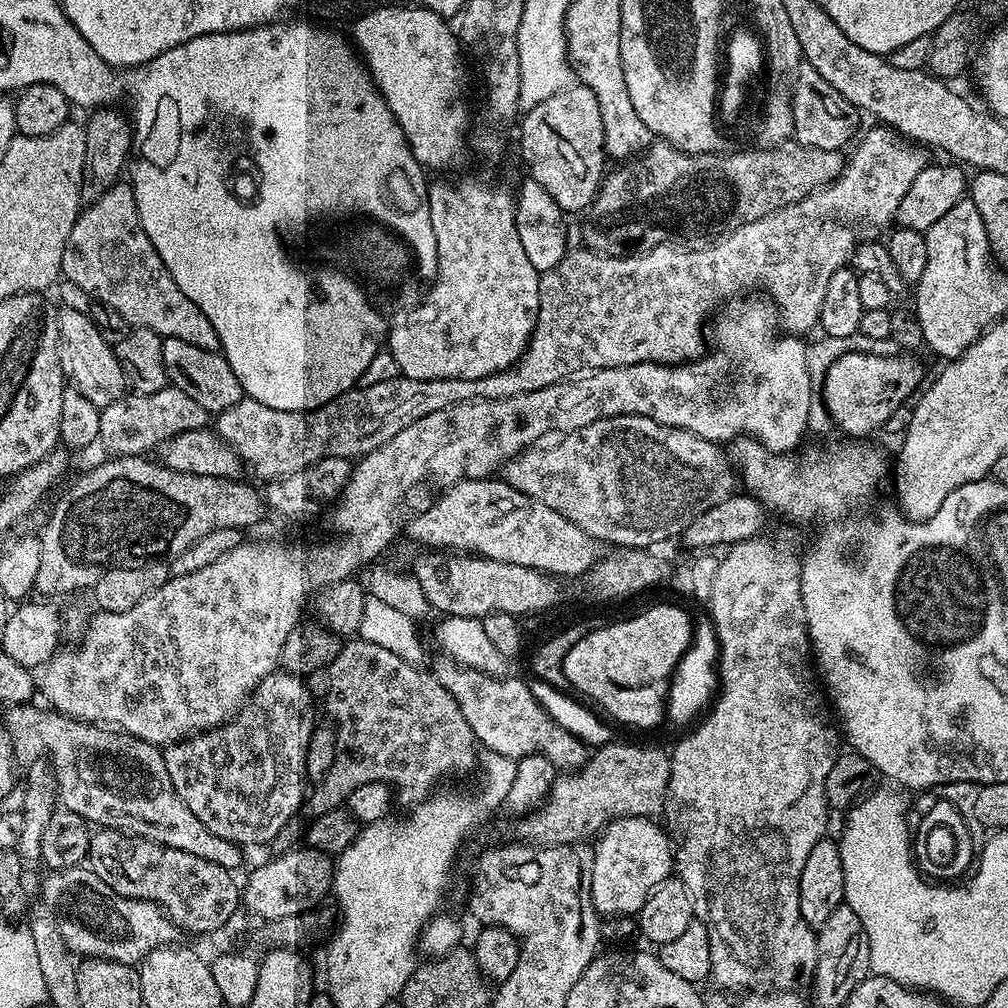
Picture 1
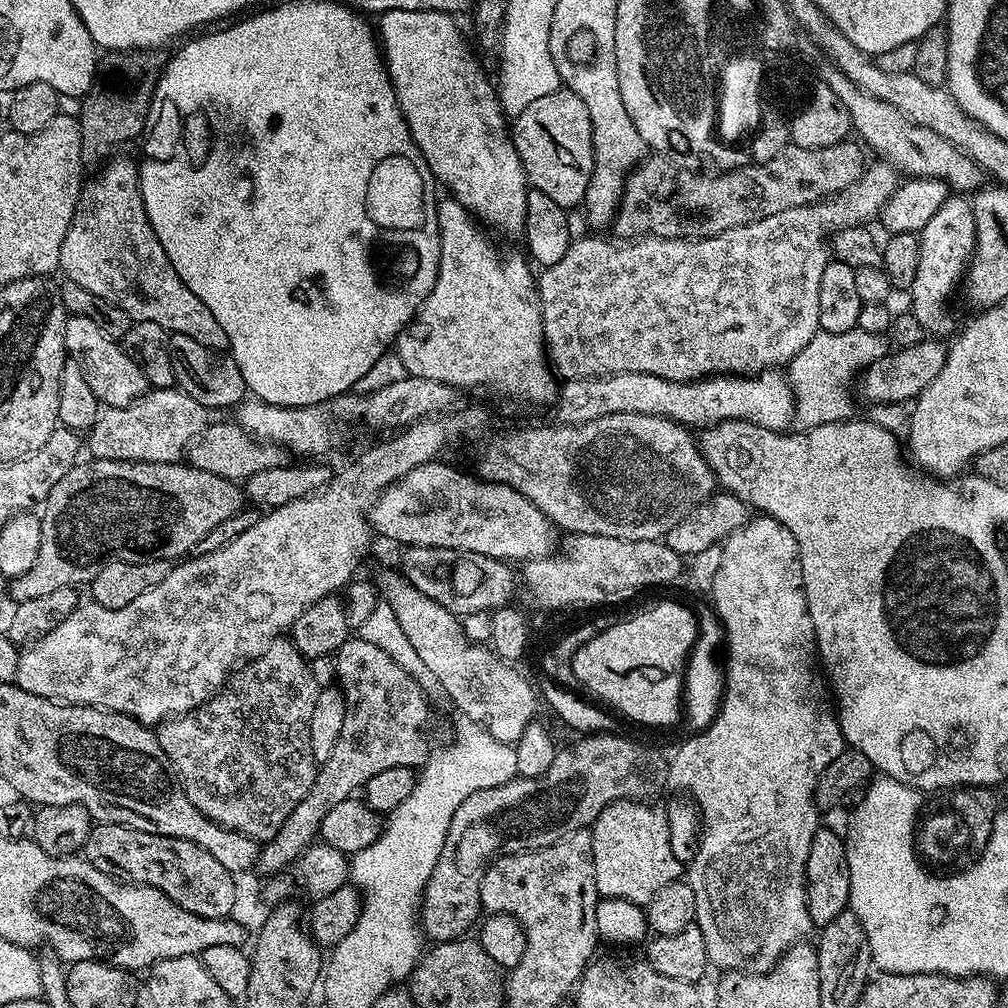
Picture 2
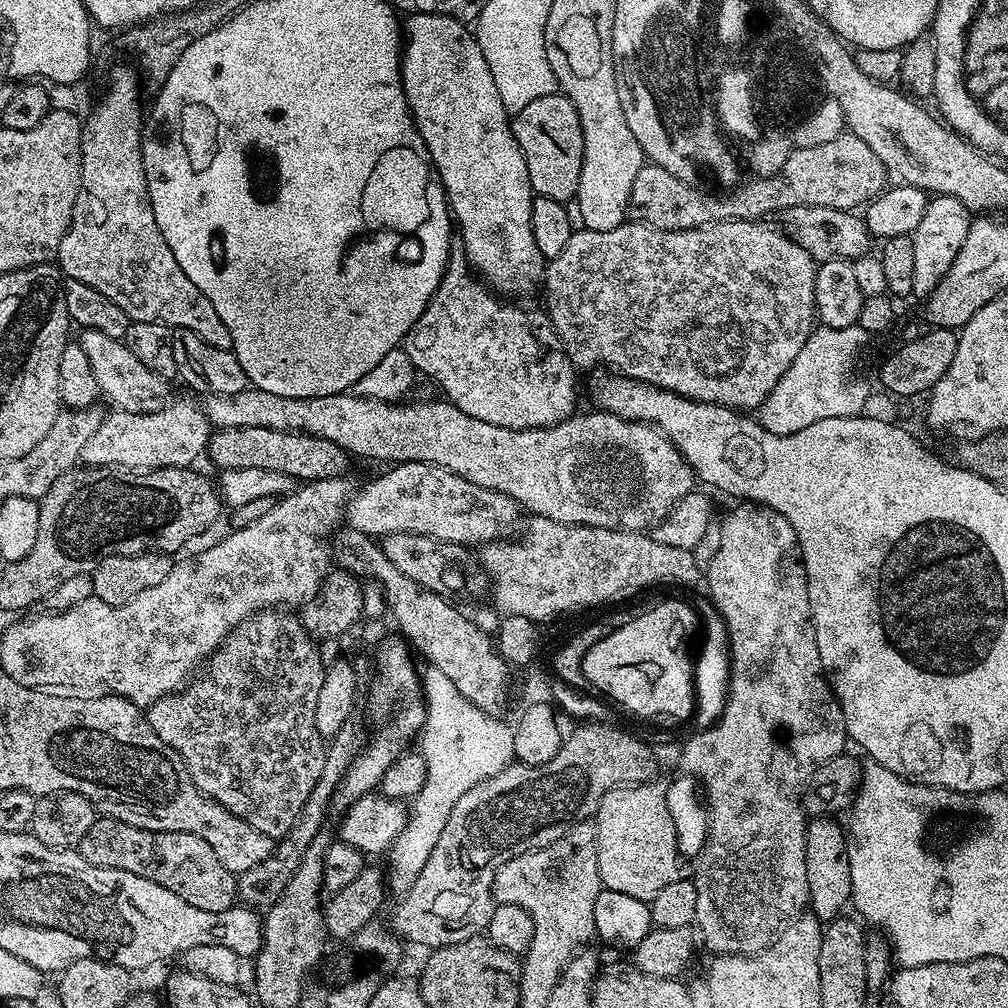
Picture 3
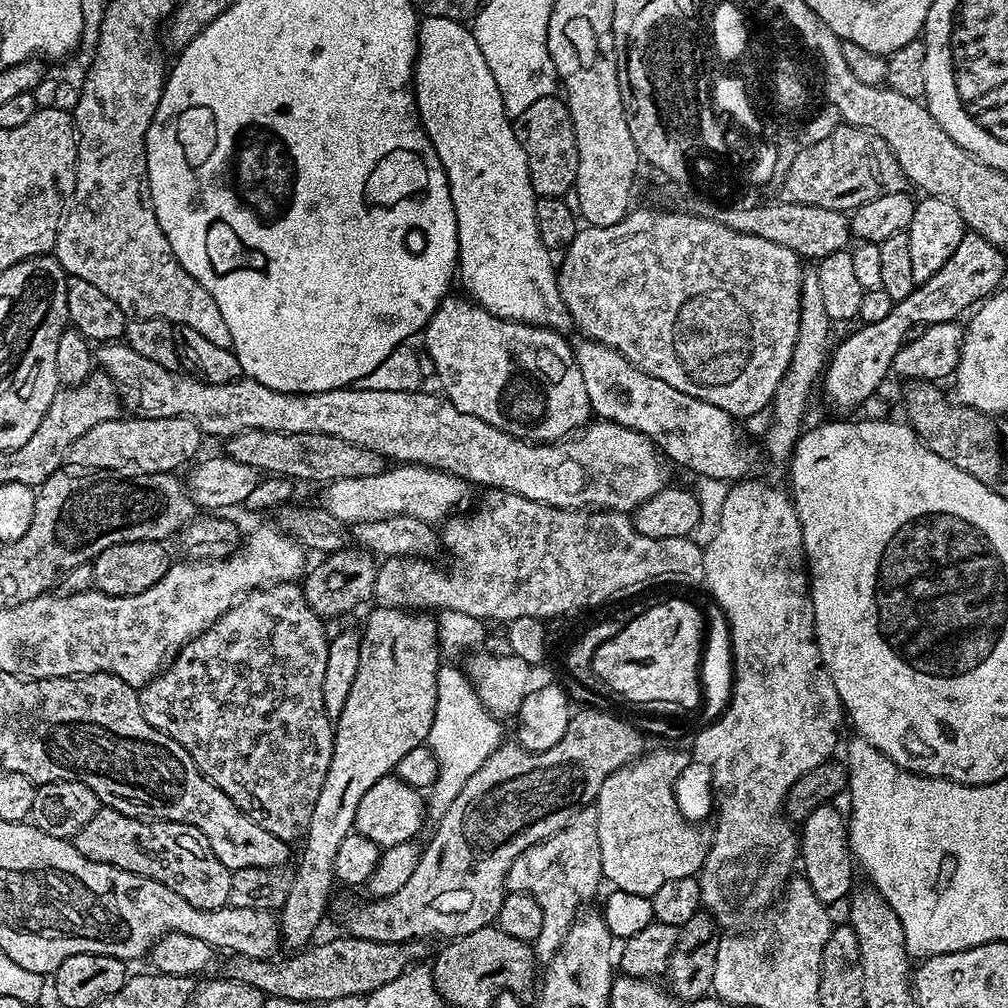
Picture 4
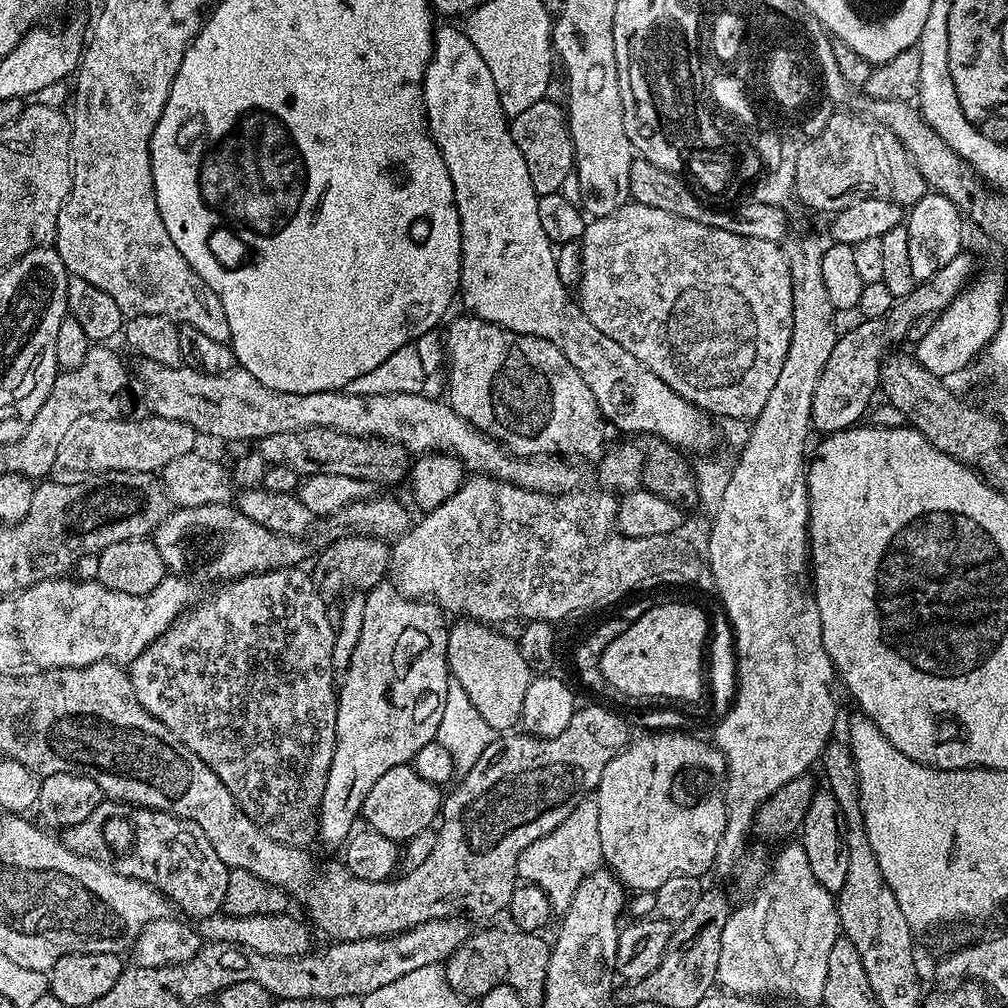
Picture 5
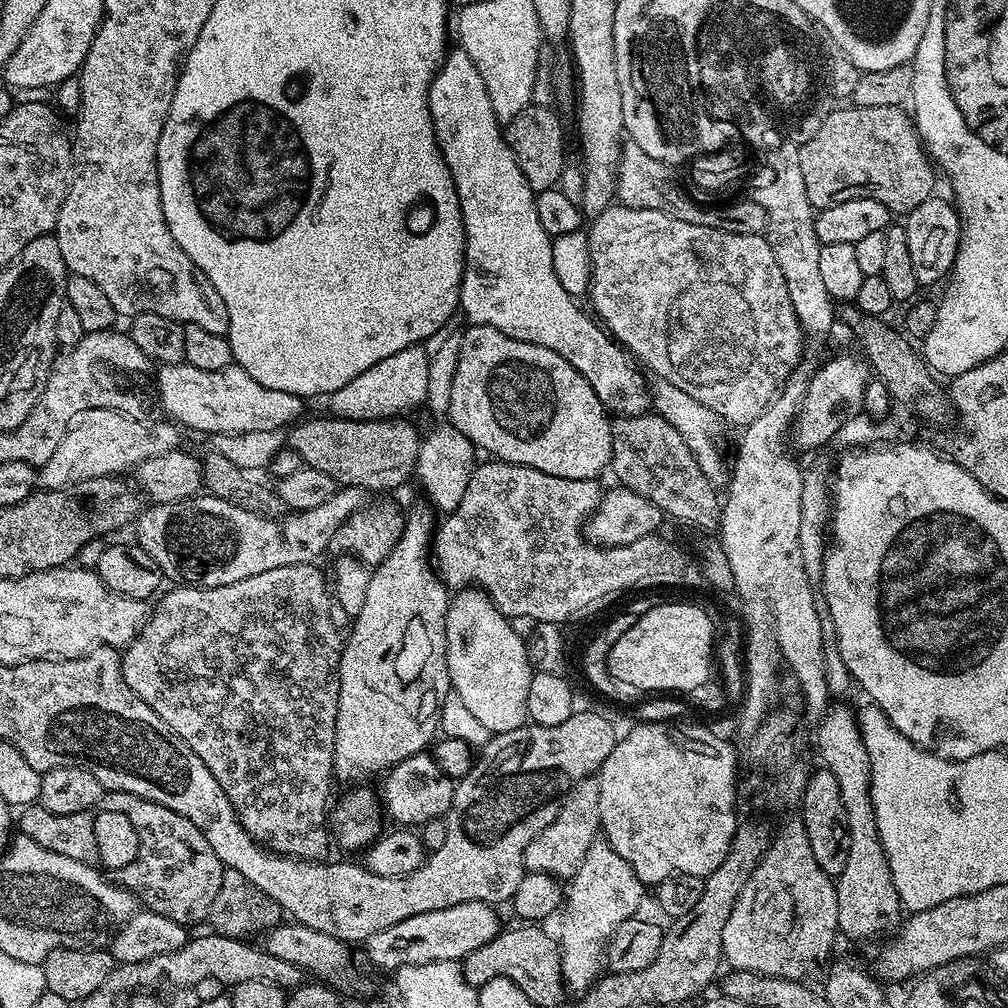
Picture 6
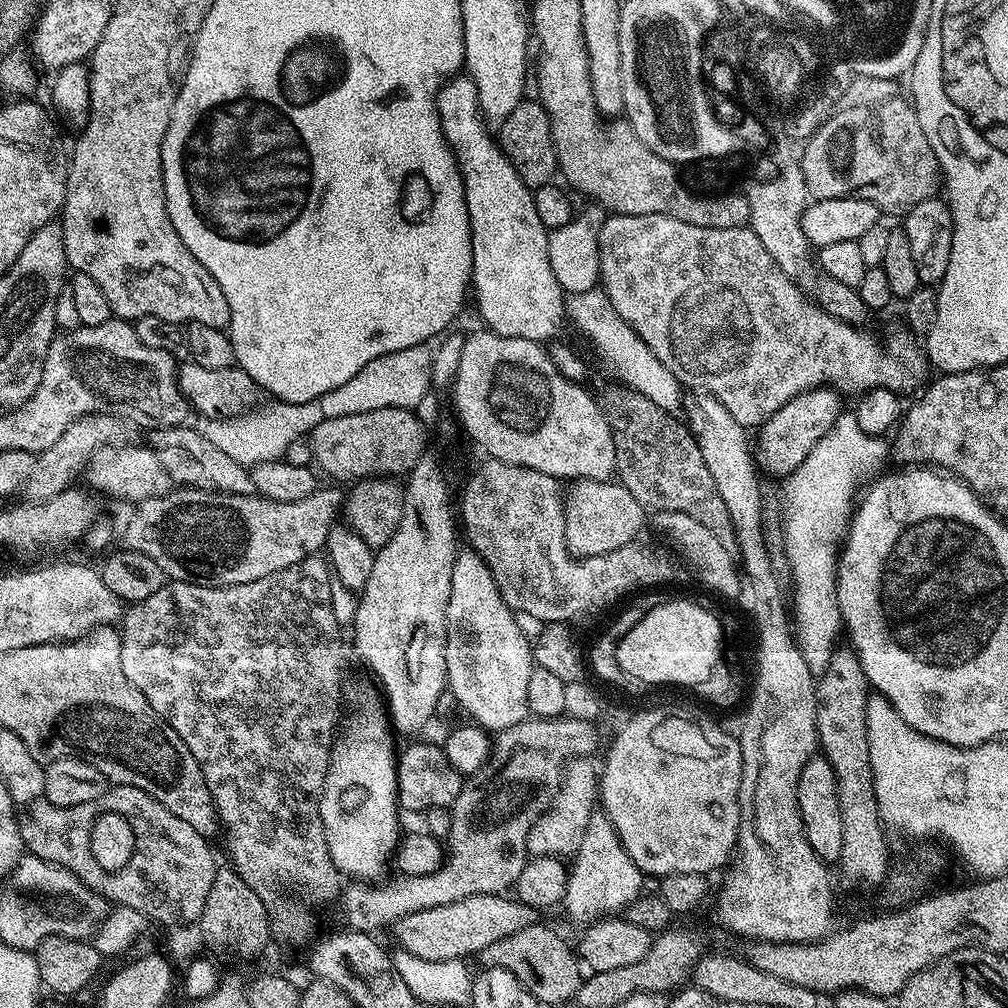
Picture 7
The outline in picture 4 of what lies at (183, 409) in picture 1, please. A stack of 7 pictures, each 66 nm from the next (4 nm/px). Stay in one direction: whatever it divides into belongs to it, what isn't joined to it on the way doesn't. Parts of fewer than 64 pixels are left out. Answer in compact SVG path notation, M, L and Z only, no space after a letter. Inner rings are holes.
M129 415L127 419L100 420L98 426L90 426L90 430L86 430L86 434L82 434L68 448L67 463L77 464L80 470L113 474L126 470L127 475L133 477L155 472L175 473L180 470L176 468L183 469L197 459L196 451L200 448L202 433L192 417L146 418Z

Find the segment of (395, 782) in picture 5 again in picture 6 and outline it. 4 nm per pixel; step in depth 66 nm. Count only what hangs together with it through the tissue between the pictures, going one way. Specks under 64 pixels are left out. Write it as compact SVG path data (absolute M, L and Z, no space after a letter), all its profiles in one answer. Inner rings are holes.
M427 751L398 762L388 769L383 780L382 808L387 819L389 816L393 820L391 823L396 826L423 826L431 820L447 817L456 793L452 777L440 769L438 762Z

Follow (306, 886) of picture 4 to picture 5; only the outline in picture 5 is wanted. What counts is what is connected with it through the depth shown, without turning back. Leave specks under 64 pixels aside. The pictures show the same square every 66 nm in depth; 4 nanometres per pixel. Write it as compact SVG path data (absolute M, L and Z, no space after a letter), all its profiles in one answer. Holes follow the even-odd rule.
M388 582L371 588L364 597L364 605L366 614L362 614L362 635L358 638L358 646L354 646L350 666L343 672L338 688L334 758L330 762L330 774L326 778L326 790L322 790L318 813L319 843L337 846L343 845L357 827L364 799L370 794L374 782L378 782L386 770L411 762L426 742L435 740L450 679L447 660L449 625L444 624L446 616L438 605L431 600L411 600Z

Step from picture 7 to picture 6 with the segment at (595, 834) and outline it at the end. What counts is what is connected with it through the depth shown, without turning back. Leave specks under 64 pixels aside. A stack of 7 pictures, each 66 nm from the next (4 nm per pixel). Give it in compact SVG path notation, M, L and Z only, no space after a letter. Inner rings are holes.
M597 838L586 850L578 874L574 874L566 884L566 895L559 913L560 969L564 975L564 986L569 993L583 994L600 979L606 964L608 939L622 926L622 922L633 919L644 900L646 886L634 874L630 862L622 858L607 840Z

